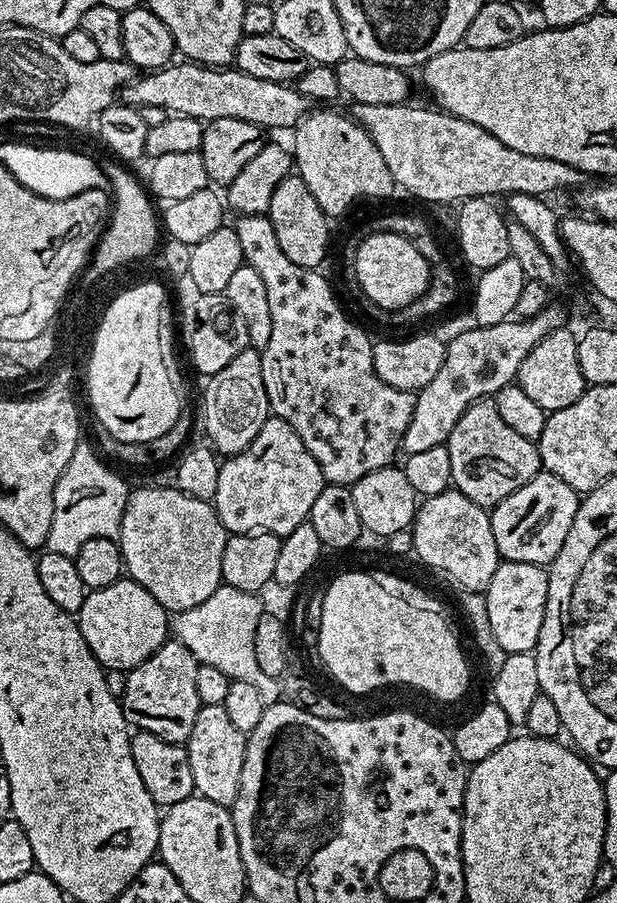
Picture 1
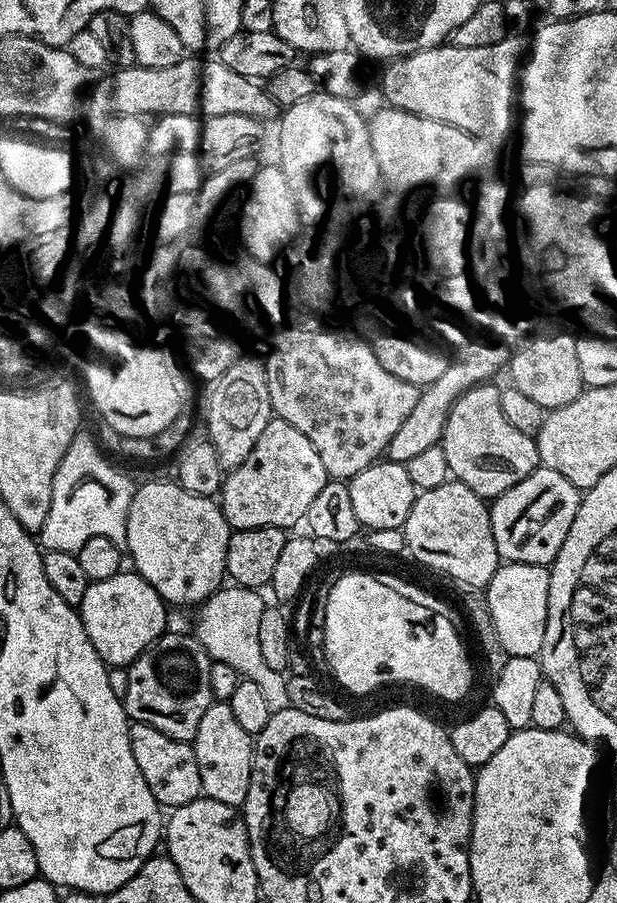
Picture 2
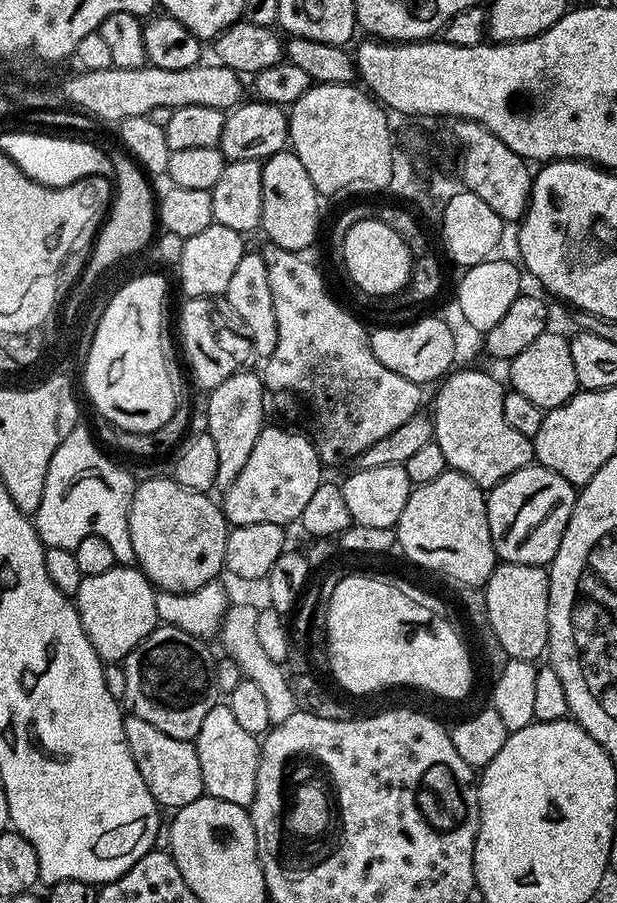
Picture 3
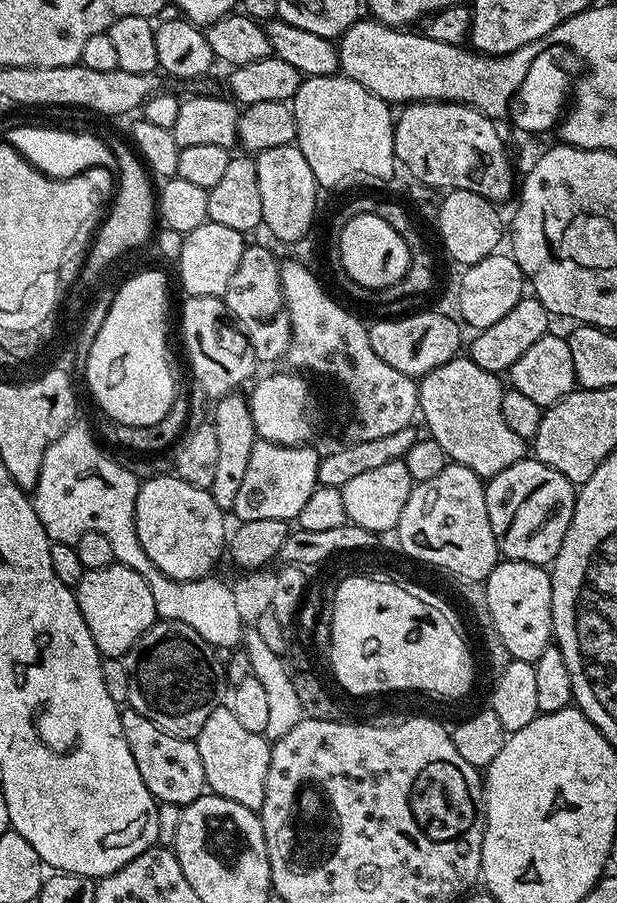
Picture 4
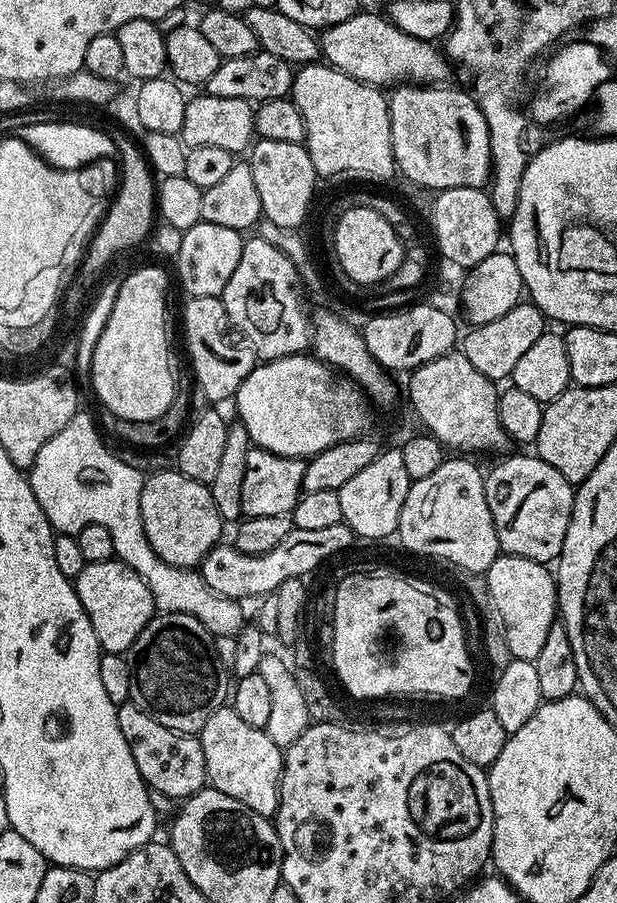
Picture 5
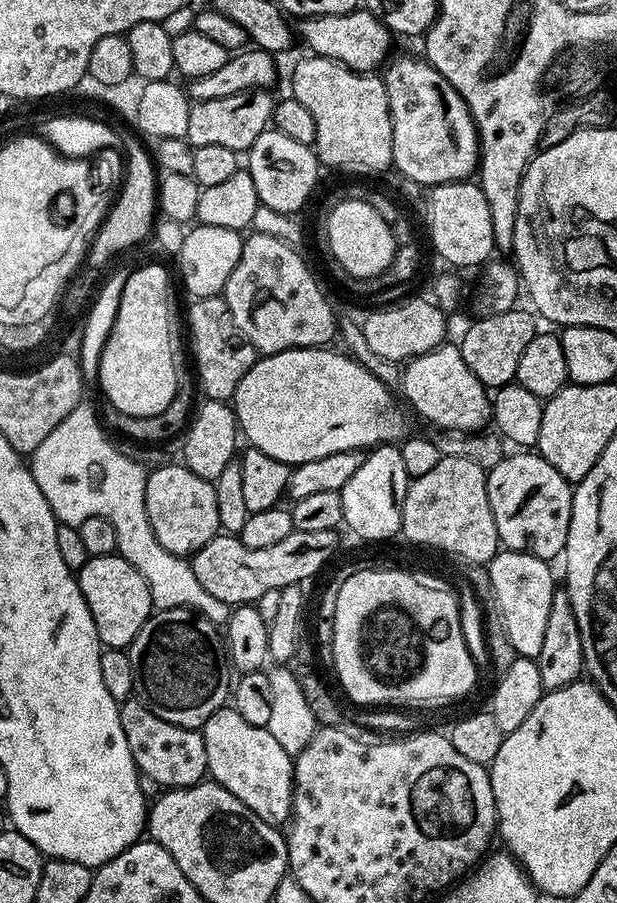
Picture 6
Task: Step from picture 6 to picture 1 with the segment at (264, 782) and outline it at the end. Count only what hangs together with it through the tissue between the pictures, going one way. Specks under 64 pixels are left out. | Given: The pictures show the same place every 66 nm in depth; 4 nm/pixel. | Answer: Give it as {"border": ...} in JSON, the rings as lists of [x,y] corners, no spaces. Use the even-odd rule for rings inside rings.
{"border":[[[223,704],[200,707],[198,718],[194,718],[194,730],[190,730],[190,738],[186,741],[190,771],[194,774],[195,795],[225,806],[235,802],[246,754],[245,739],[246,734],[230,723]]]}

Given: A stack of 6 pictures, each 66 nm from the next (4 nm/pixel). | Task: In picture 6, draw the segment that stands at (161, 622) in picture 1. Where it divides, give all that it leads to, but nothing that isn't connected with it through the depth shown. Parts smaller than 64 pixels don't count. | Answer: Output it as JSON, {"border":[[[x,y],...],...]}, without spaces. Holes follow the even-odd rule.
{"border":[[[118,554],[111,556],[89,556],[86,566],[78,573],[82,598],[90,606],[98,638],[105,649],[123,649],[138,638],[138,630],[152,617],[153,606],[150,598],[150,586],[126,558]]]}

